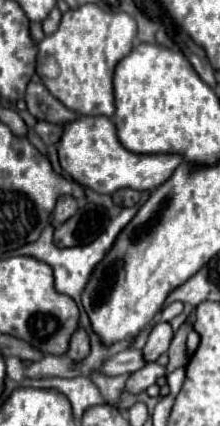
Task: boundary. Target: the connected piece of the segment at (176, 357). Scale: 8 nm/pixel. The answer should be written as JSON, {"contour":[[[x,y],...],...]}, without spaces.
{"contour":[[[187,320],[177,332],[175,332],[175,336],[173,336],[173,340],[171,340],[171,346],[169,346],[169,364],[167,364],[167,374],[171,374],[173,370],[177,370],[177,368],[185,368],[185,364],[187,364],[187,352],[185,352],[185,338],[187,338],[187,334],[193,330],[193,326],[191,326],[191,322]]]}

